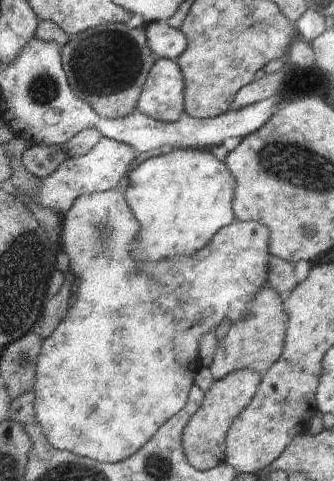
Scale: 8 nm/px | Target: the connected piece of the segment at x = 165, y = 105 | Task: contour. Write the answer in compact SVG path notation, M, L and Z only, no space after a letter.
M158 58L142 88L137 109L164 121L177 120L184 112L184 82L176 60Z

